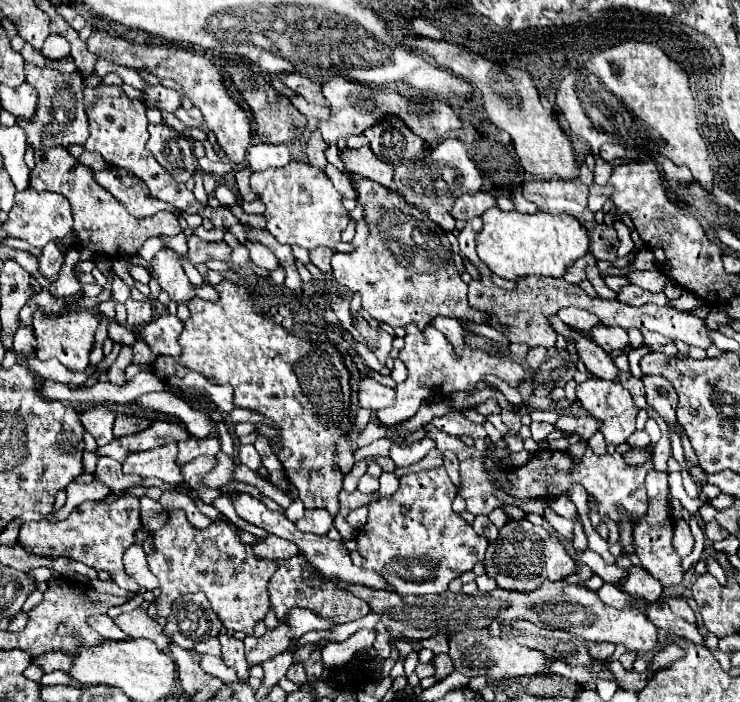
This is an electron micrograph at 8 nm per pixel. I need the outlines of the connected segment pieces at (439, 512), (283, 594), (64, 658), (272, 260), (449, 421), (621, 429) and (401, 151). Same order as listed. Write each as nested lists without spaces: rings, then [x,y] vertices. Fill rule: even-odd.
[[[432,468],[422,472],[410,472],[400,478],[400,488],[390,496],[372,494],[372,502],[368,504],[368,522],[356,536],[356,544],[360,554],[364,556],[364,568],[372,568],[380,572],[388,584],[400,594],[442,594],[448,590],[448,584],[458,578],[462,572],[472,570],[476,562],[484,558],[488,540],[474,532],[472,524],[468,524],[460,514],[452,510],[452,500],[456,496],[456,486],[444,472],[444,468]]]
[[[302,554],[278,562],[278,570],[276,570],[276,574],[270,578],[268,590],[270,590],[272,608],[274,608],[274,612],[276,612],[276,616],[278,616],[278,620],[282,620],[282,618],[284,618],[284,612],[286,612],[288,608],[294,608],[294,606],[298,606],[298,608],[310,608],[312,612],[316,612],[316,614],[320,614],[320,616],[328,616],[330,620],[336,620],[338,624],[344,624],[344,622],[348,622],[348,620],[362,618],[362,616],[366,616],[366,612],[370,612],[370,606],[368,606],[364,600],[360,600],[358,596],[354,596],[354,594],[348,592],[348,590],[338,588],[334,582],[326,582],[326,580],[320,576],[318,568],[312,566],[312,564],[308,562],[308,558],[302,556]],[[304,572],[314,574],[316,580],[312,580],[312,584],[306,584],[306,580],[302,578]]]
[[[46,652],[42,656],[32,658],[32,662],[36,666],[40,666],[44,672],[54,672],[54,670],[68,672],[68,668],[72,664],[72,658],[70,658],[70,654],[64,654],[64,652]]]
[[[246,242],[245,246],[250,252],[252,262],[256,266],[260,266],[264,270],[274,270],[278,266],[276,256],[264,244],[260,244],[260,242]]]
[[[450,412],[450,414],[442,416],[442,418],[434,418],[432,424],[434,424],[436,428],[440,428],[444,434],[452,434],[452,436],[468,434],[468,436],[472,436],[474,440],[478,440],[478,438],[484,438],[484,440],[486,440],[486,438],[488,438],[486,430],[484,430],[480,424],[468,422],[468,420],[462,416],[462,412]]]
[[[586,380],[586,382],[576,384],[576,396],[578,396],[578,402],[584,408],[584,412],[588,412],[592,418],[600,420],[600,432],[604,434],[606,444],[620,446],[636,430],[636,414],[640,408],[634,404],[632,394],[626,388],[622,388],[618,382]]]
[[[398,116],[382,118],[370,126],[364,135],[374,154],[388,164],[400,164],[422,156],[424,140],[416,136]]]

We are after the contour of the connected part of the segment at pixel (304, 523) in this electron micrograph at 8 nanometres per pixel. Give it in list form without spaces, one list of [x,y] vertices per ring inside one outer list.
[[[322,508],[306,510],[304,518],[300,518],[296,522],[296,526],[298,526],[300,532],[310,532],[310,534],[324,536],[332,528],[332,516],[328,512],[324,512]]]

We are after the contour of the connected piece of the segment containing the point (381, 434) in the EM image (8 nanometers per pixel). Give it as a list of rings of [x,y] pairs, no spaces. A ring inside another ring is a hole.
[[[368,422],[366,428],[364,428],[364,432],[360,434],[358,442],[360,442],[360,446],[368,446],[368,444],[372,444],[372,442],[378,440],[378,438],[386,438],[390,432],[392,432],[392,428],[388,428],[388,426]]]

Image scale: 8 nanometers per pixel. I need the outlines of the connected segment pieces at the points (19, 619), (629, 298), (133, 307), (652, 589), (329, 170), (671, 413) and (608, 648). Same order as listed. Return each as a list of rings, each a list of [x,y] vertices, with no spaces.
[[[19,612],[17,613],[11,620],[8,628],[6,629],[7,632],[10,633],[17,633],[22,631],[26,624],[27,624],[28,616],[26,612]]]
[[[634,284],[624,286],[624,288],[618,292],[618,300],[624,302],[624,304],[630,304],[630,306],[642,306],[642,304],[646,304],[646,302],[660,304],[660,306],[670,304],[670,300],[668,300],[668,296],[666,296],[664,292],[658,292],[658,294],[646,292],[646,290],[642,290],[642,288],[634,286]]]
[[[128,298],[126,300],[126,312],[128,312],[128,324],[130,326],[142,326],[146,322],[150,322],[152,318],[152,308],[150,304],[144,300],[144,302],[136,302],[134,298]]]
[[[630,566],[628,574],[616,584],[616,588],[620,588],[622,592],[626,592],[630,596],[644,598],[648,602],[656,602],[662,598],[660,582],[656,578],[652,578],[642,566]]]
[[[328,164],[328,166],[326,166],[326,174],[328,174],[328,178],[332,180],[332,184],[342,192],[344,198],[358,198],[358,192],[356,192],[356,188],[354,188],[354,182],[352,182],[352,178],[350,178],[346,172],[342,172],[342,170],[338,170],[336,166]]]
[[[644,376],[642,378],[646,388],[648,404],[664,418],[666,424],[678,424],[676,420],[676,392],[668,384],[668,380],[660,376]]]
[[[594,644],[588,648],[588,652],[594,660],[608,660],[614,652],[614,644]]]

